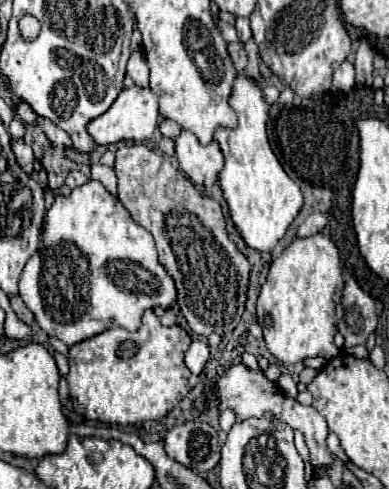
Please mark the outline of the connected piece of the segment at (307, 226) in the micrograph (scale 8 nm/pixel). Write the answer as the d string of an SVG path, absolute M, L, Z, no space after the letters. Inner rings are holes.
M314 212L314 214L310 214L306 220L304 220L304 224L298 228L298 238L308 238L308 236L314 236L314 234L318 234L318 232L322 232L326 230L326 227L329 223L329 219L324 216L324 214L320 214L320 212Z

